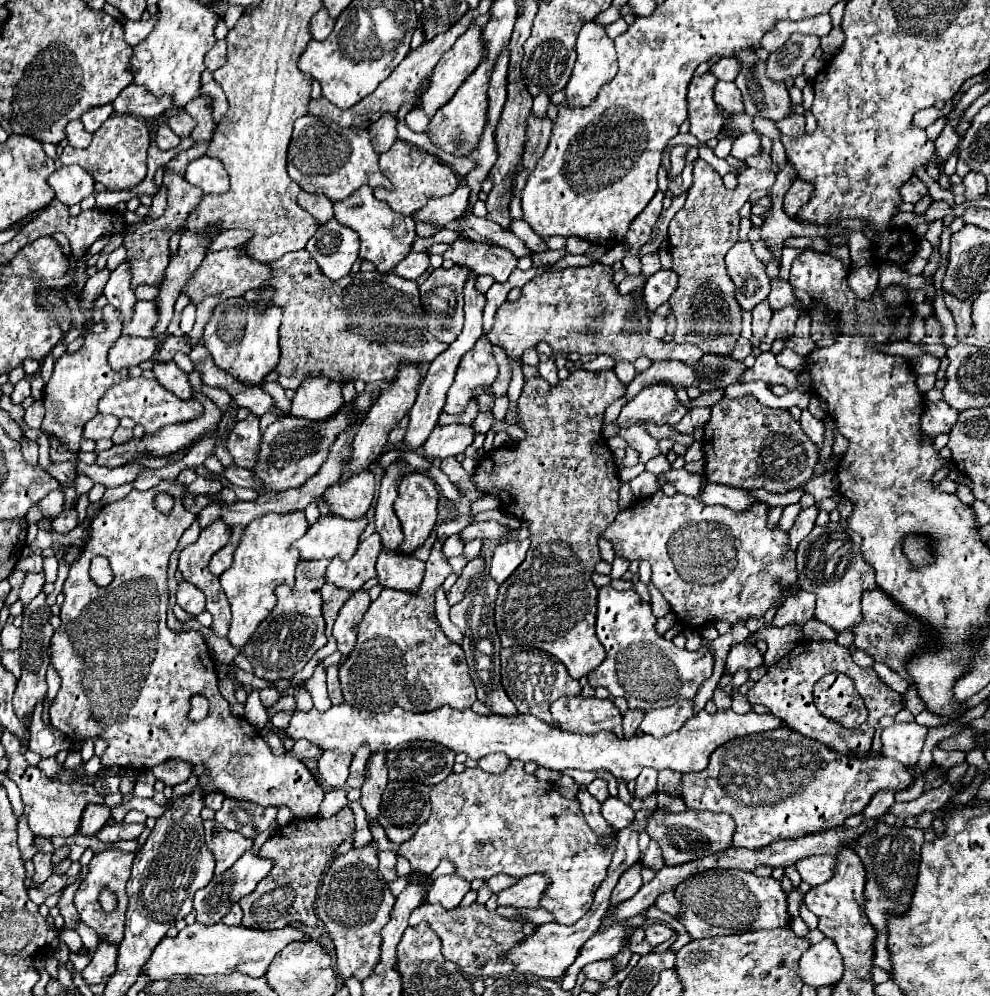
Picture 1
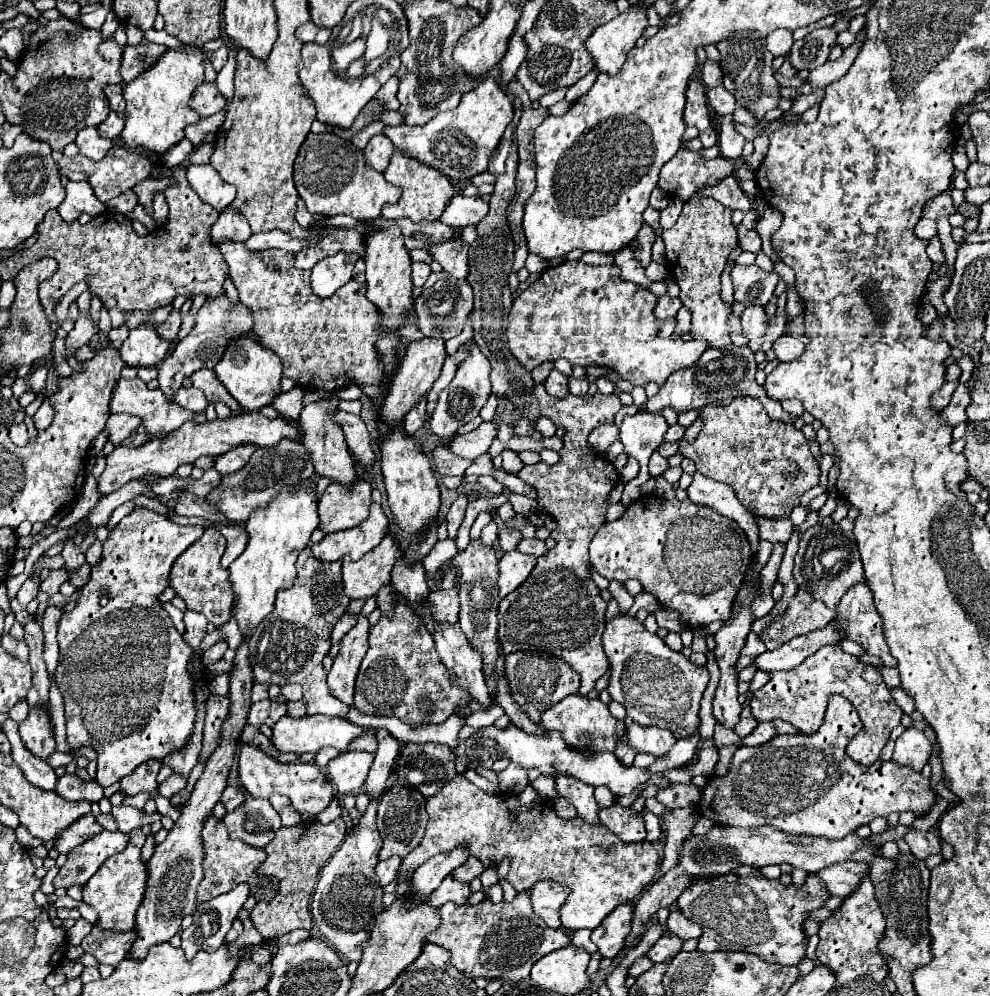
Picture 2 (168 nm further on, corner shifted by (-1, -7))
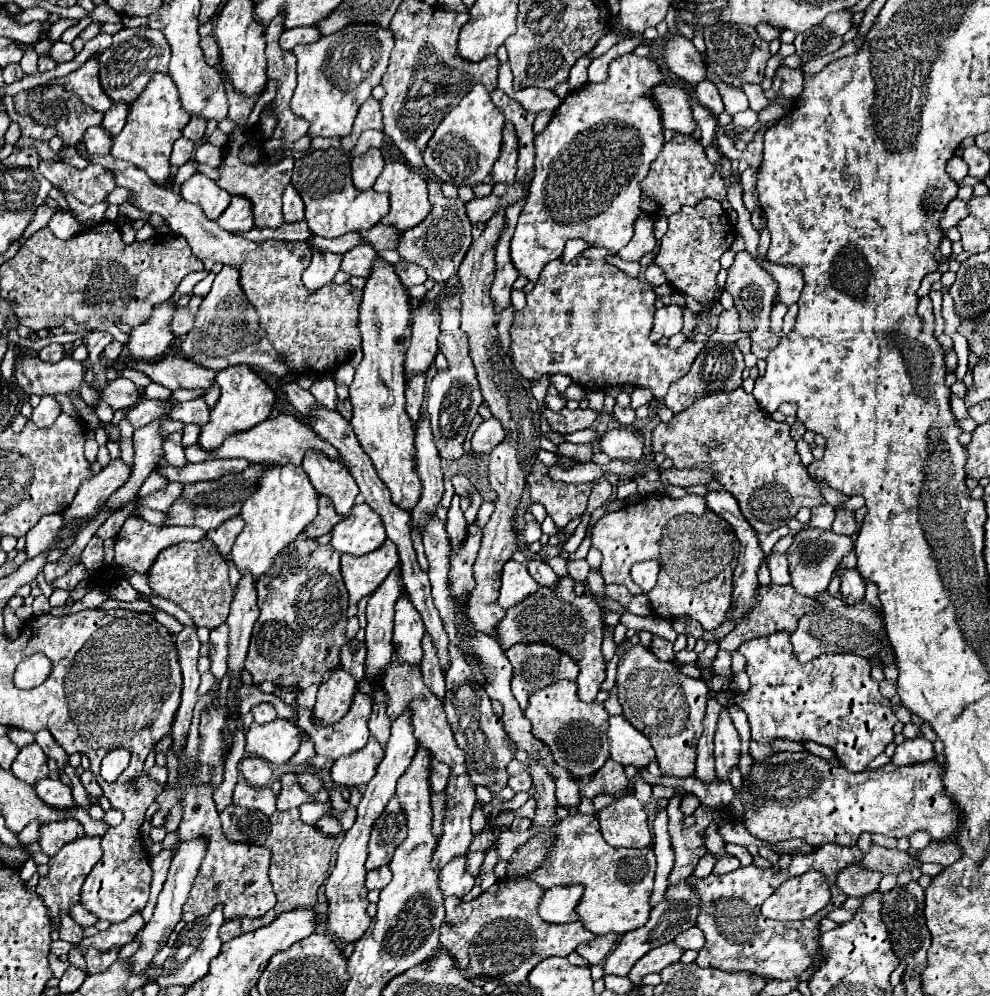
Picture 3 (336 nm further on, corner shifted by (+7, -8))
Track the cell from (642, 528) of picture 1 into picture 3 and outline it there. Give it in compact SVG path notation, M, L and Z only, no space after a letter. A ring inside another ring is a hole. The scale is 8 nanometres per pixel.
M644 496L636 504L628 504L622 510L610 512L602 516L592 528L592 546L602 552L600 574L606 584L624 584L632 594L640 594L640 586L632 580L630 568L636 562L656 560L660 564L660 574L656 586L648 592L650 604L654 612L662 618L678 618L686 616L696 622L704 630L714 630L722 624L722 616L726 608L730 608L730 592L732 592L732 572L738 560L738 540L734 532L726 526L726 522L708 510L706 500L702 496L684 496L680 500L668 496Z

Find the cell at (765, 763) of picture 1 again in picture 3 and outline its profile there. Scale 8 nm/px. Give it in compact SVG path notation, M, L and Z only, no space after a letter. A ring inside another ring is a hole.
M774 752L764 760L752 762L750 774L742 780L738 794L746 808L740 822L752 836L766 842L802 838L810 846L822 846L828 842L850 846L856 844L860 832L880 832L892 838L902 838L910 836L914 830L924 830L934 840L946 840L958 826L958 810L944 792L942 766L936 762L912 766L896 766L890 762L878 770L854 774L844 766L836 766L832 760L820 758L812 752Z

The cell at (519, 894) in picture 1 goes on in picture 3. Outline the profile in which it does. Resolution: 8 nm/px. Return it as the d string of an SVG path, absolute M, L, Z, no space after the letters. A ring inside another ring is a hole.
M554 886L544 890L540 904L538 904L538 916L544 922L550 924L564 924L574 922L578 916L574 916L574 908L582 896L582 886Z

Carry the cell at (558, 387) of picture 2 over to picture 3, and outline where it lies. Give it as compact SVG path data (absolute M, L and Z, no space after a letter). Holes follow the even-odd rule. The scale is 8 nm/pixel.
M550 384L550 386L548 386L546 406L548 406L550 410L554 410L554 412L558 412L560 408L564 408L564 406L566 406L566 398L556 390L556 386L554 386L554 384Z

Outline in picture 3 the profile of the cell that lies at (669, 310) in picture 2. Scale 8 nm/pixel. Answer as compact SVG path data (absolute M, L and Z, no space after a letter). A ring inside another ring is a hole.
M662 306L656 310L652 332L670 338L680 330L682 330L682 310L678 306Z

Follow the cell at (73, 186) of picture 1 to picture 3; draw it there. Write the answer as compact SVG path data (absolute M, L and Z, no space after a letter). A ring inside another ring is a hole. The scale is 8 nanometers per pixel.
M58 208L54 212L54 216L50 218L50 222L48 222L48 228L54 232L54 236L58 236L62 240L66 240L66 238L70 238L70 236L74 236L74 234L78 234L82 230L80 222L76 220L72 210L68 210L68 208L66 210Z

